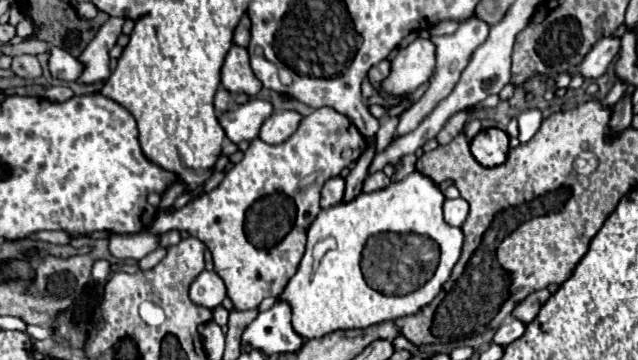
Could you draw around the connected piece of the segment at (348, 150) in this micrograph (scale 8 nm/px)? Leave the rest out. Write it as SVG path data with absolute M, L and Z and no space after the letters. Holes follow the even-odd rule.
M318 108L310 116L302 118L298 130L282 144L266 144L260 138L254 138L248 150L244 152L244 158L234 164L224 180L212 190L206 192L192 202L188 202L184 208L176 210L174 214L160 212L154 222L150 224L148 232L152 234L164 234L172 228L176 230L188 230L194 238L202 240L208 250L212 252L214 258L214 270L220 274L220 278L226 284L226 292L230 300L234 302L236 310L248 310L248 308L258 308L258 304L264 298L278 298L280 292L284 290L284 284L296 274L296 268L304 256L304 246L306 246L306 232L308 226L314 222L314 218L320 214L320 190L326 180L340 176L340 172L350 166L352 162L358 160L360 152L366 148L364 138L360 136L358 128L348 120L344 114L336 112L334 108ZM258 200L262 202L264 208L252 210L258 212L254 214L254 220L248 220L248 210L254 206Z

